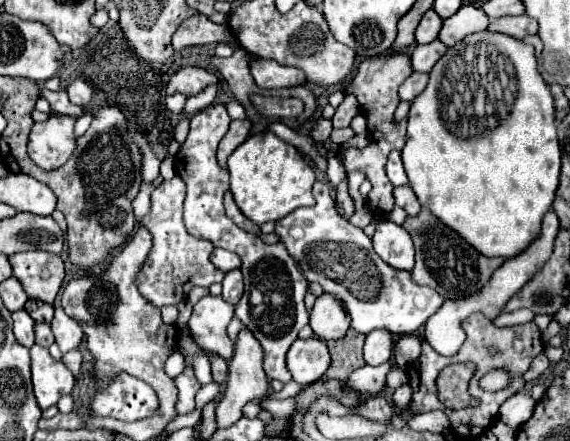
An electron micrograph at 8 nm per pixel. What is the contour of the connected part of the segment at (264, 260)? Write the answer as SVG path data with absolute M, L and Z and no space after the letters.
M210 104L208 108L196 112L190 120L188 138L182 142L176 154L176 172L188 186L184 200L184 226L190 236L212 242L216 248L230 250L242 260L244 274L244 296L236 306L236 318L256 336L264 350L264 370L270 380L290 382L292 376L286 366L286 352L298 338L298 330L308 324L310 312L304 306L306 278L302 276L296 260L288 254L284 244L264 244L258 236L240 230L226 214L222 198L230 190L228 170L216 160L218 142L228 132L232 118L224 104Z

